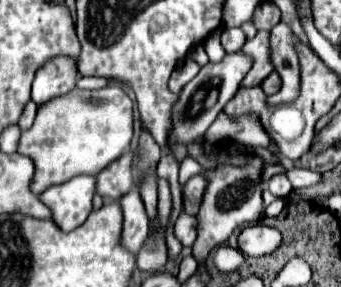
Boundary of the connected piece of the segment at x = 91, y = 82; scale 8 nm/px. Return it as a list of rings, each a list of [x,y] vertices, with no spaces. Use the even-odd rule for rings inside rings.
[[[81,76],[77,80],[77,88],[81,90],[87,90],[87,88],[103,88],[107,86],[107,80],[105,78],[97,78],[97,76]]]

